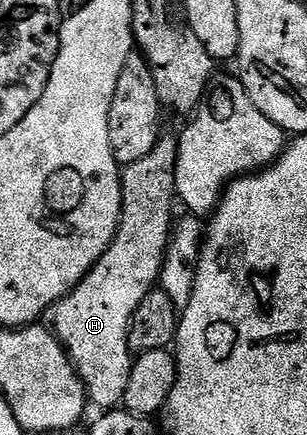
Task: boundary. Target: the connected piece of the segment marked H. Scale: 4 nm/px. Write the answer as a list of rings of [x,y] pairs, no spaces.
[[[160,137],[153,152],[149,152],[149,156],[137,160],[137,164],[122,167],[123,211],[119,217],[115,238],[101,256],[101,260],[97,260],[93,269],[62,300],[55,303],[49,314],[53,333],[59,343],[67,349],[67,355],[75,366],[76,374],[87,387],[87,397],[92,407],[118,407],[129,388],[133,354],[128,349],[127,336],[138,305],[145,300],[148,293],[156,289],[163,259],[167,257],[167,241],[171,238],[173,225],[171,202],[173,203],[175,198],[175,161],[178,147],[178,141],[174,137]]]

